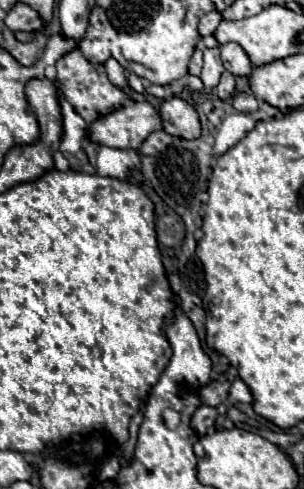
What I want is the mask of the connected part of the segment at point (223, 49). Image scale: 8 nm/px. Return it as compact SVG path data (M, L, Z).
M228 42L228 44L220 44L218 48L220 48L220 58L224 62L224 68L228 72L232 72L234 76L248 76L250 74L252 64L250 64L244 48L240 48L240 44Z

